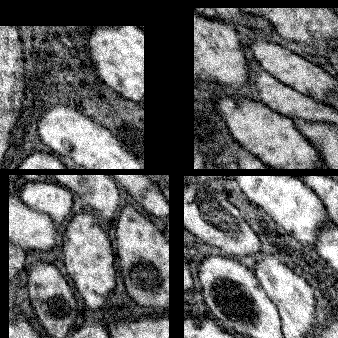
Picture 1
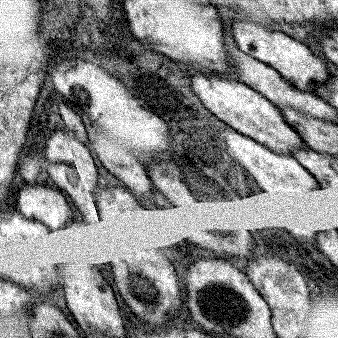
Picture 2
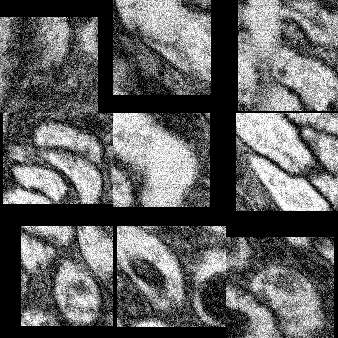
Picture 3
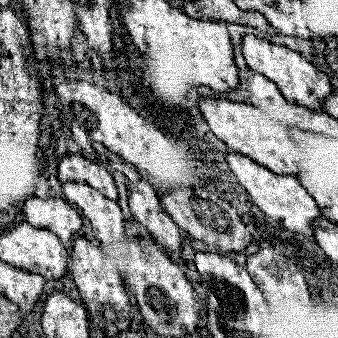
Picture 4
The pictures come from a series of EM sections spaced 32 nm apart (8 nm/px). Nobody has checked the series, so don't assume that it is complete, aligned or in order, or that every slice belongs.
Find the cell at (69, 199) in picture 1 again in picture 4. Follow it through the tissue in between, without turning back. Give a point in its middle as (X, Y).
(55, 215)

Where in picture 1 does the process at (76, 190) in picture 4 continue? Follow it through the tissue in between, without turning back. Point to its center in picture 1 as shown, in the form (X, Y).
(96, 188)

